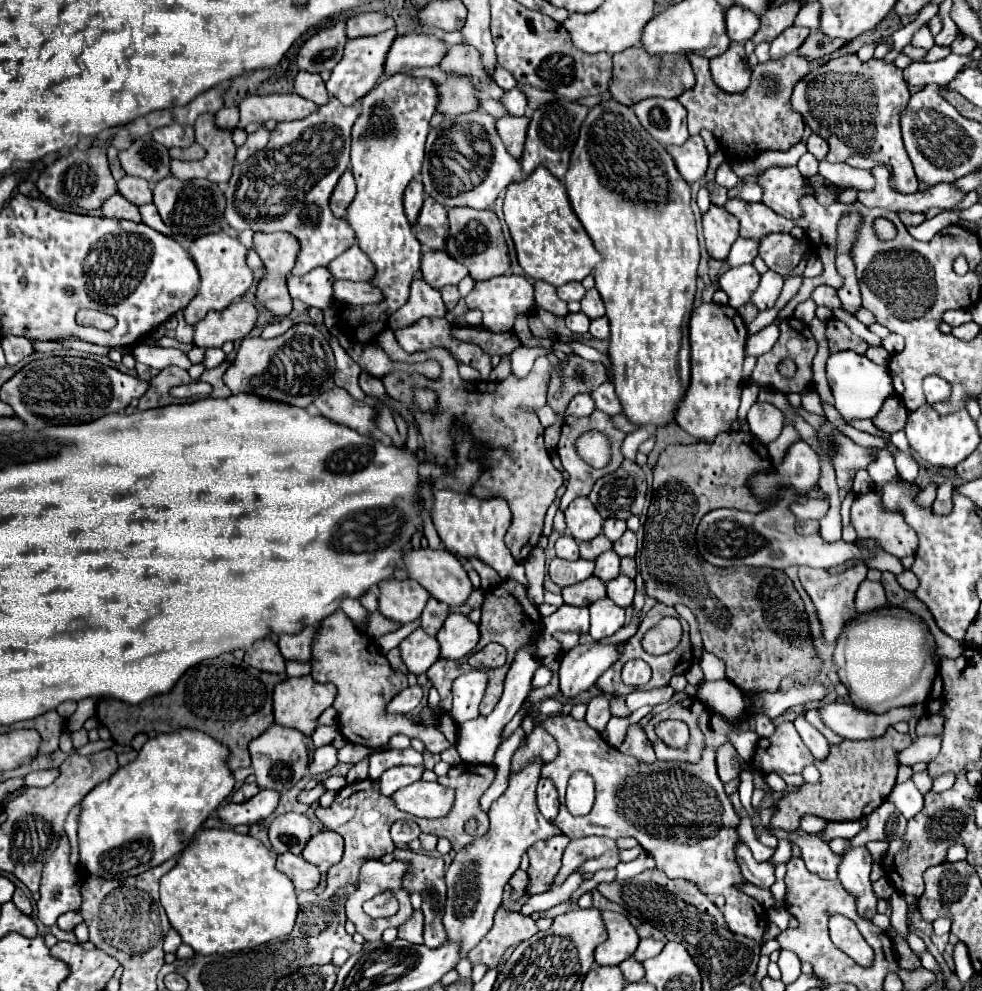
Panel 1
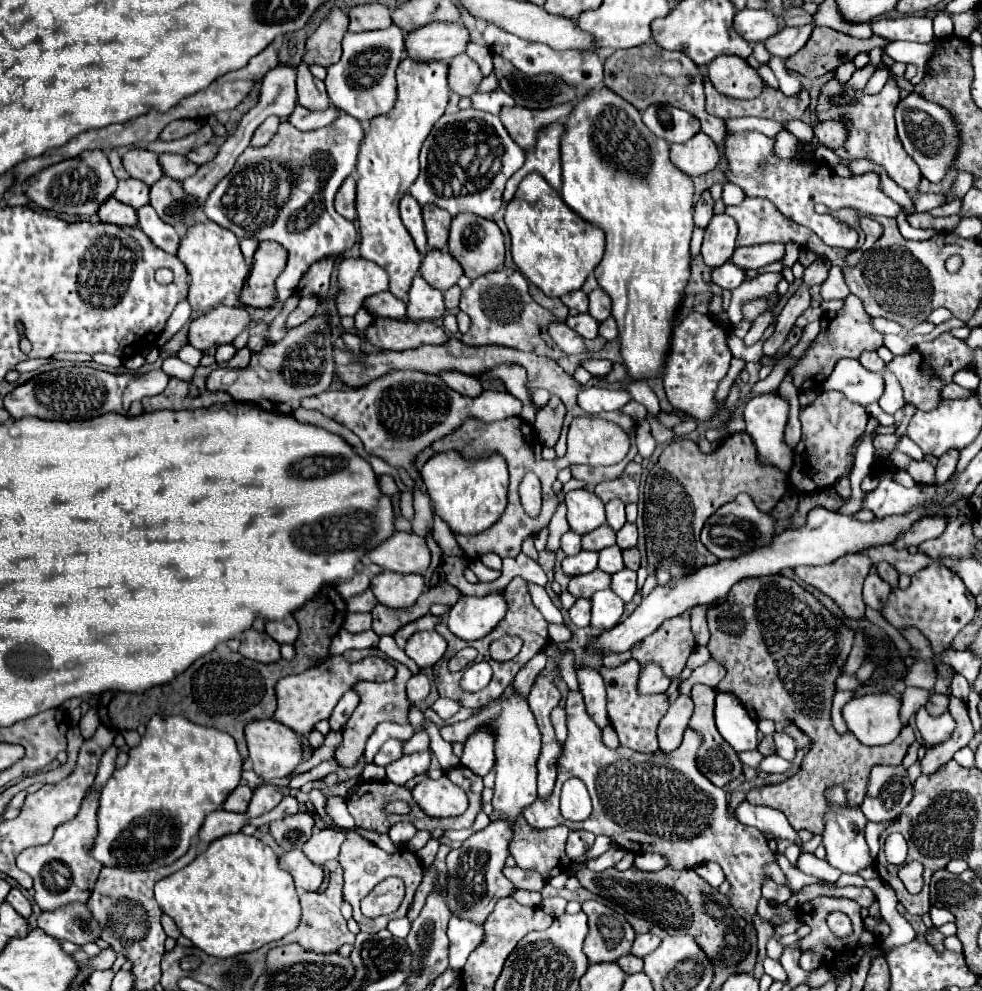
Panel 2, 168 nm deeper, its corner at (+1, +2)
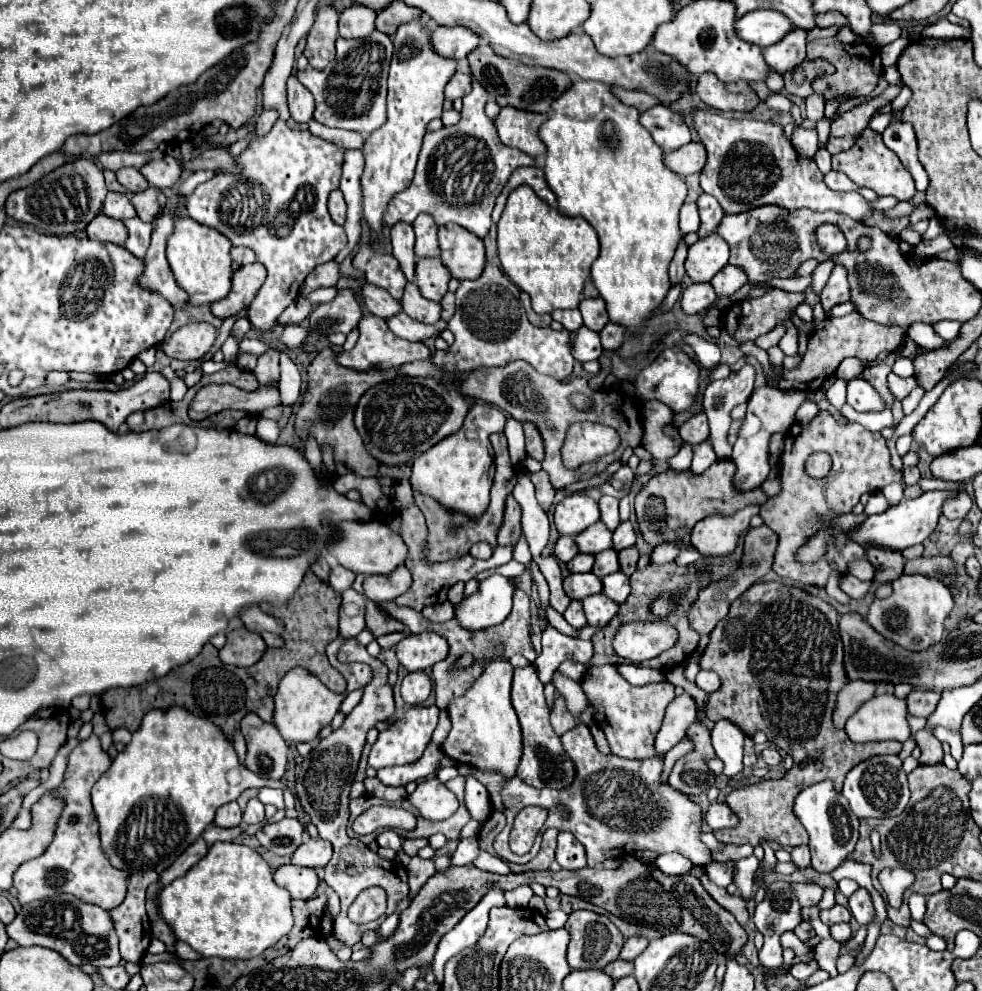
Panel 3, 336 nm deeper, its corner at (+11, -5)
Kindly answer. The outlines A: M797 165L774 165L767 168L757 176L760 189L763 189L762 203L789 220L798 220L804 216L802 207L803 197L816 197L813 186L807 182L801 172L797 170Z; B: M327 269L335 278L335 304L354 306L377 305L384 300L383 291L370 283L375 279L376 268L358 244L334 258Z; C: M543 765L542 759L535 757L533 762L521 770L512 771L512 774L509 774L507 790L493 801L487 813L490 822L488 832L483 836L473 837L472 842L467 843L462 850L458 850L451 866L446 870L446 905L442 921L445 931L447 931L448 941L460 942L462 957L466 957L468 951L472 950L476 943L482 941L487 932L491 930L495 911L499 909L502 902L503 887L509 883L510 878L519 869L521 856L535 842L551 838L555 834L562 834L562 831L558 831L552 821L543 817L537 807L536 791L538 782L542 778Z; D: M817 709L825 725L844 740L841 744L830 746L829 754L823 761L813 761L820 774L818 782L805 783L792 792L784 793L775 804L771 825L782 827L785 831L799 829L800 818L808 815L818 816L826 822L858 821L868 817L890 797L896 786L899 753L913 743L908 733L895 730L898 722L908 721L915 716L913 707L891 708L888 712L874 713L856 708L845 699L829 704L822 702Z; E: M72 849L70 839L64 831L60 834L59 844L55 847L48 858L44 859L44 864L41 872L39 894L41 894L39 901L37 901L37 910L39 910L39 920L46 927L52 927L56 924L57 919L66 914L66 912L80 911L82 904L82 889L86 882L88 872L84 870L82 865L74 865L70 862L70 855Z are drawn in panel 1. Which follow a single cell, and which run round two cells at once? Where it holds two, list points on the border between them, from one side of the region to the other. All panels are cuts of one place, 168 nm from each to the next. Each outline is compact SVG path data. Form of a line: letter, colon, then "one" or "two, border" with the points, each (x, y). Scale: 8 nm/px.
A: one
B: two, border (336, 280), (366, 281), (369, 283)
C: one
D: two, border (894, 727), (891, 726), (880, 737), (861, 740), (844, 739)
E: one

